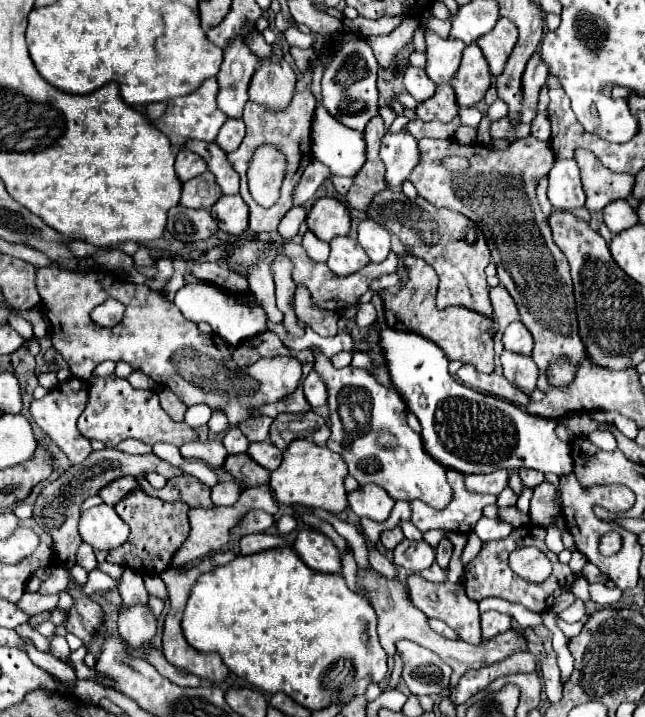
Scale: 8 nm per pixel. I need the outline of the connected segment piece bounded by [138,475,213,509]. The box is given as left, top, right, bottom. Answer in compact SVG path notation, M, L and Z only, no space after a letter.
M181 475L181 477L173 477L167 481L167 485L161 489L153 489L153 487L144 479L138 479L139 487L151 495L151 497L159 497L163 501L183 501L189 507L211 507L211 489L201 483L197 477L193 475Z

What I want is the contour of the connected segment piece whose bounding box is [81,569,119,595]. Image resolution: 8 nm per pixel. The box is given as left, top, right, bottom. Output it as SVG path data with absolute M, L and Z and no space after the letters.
M93 569L89 571L89 581L85 587L81 587L87 595L93 595L95 591L109 591L109 589L117 589L117 581L111 579L107 573L103 573L101 569Z

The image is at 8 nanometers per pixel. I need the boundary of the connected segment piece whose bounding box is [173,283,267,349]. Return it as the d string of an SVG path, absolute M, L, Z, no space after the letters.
M185 283L185 287L181 287L175 293L173 303L177 305L177 309L181 311L181 315L189 321L195 323L209 323L213 327L213 331L223 337L229 347L237 347L241 341L251 339L259 333L263 333L267 329L265 321L267 321L267 313L263 311L261 301L255 295L247 295L247 297L235 297L211 283Z

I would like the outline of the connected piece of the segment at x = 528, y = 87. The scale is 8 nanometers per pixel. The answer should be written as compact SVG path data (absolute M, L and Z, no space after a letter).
M535 53L523 73L523 105L527 109L537 109L537 101L539 101L539 91L547 81L547 67L541 61L539 53Z

